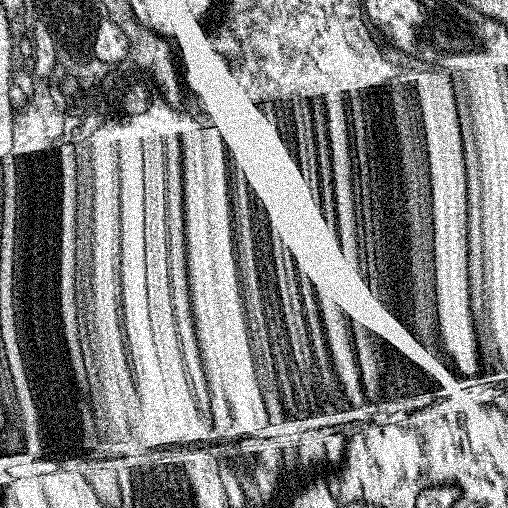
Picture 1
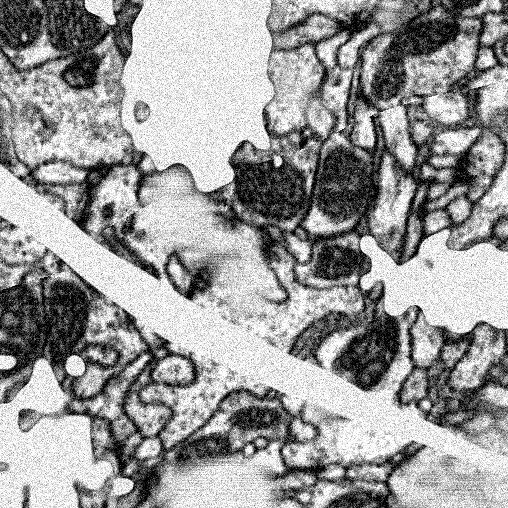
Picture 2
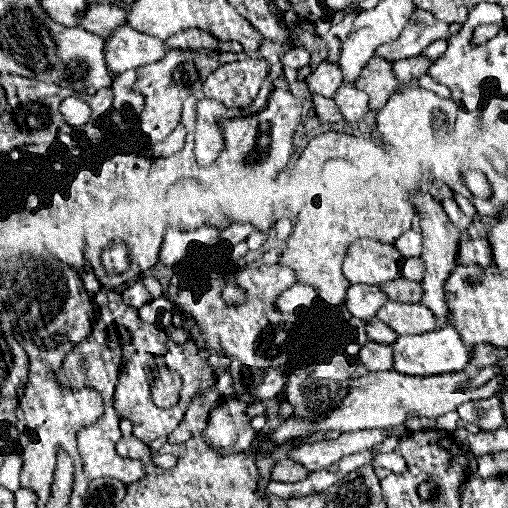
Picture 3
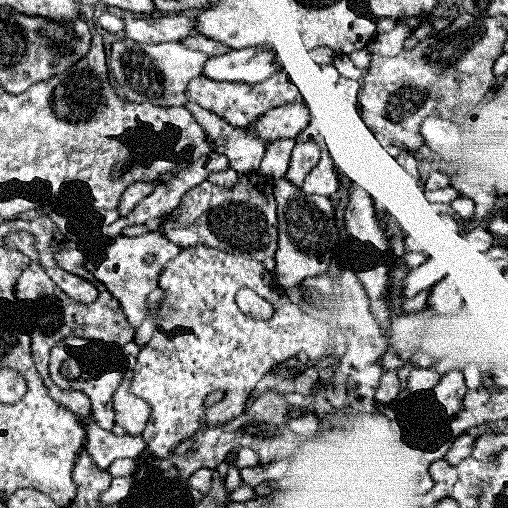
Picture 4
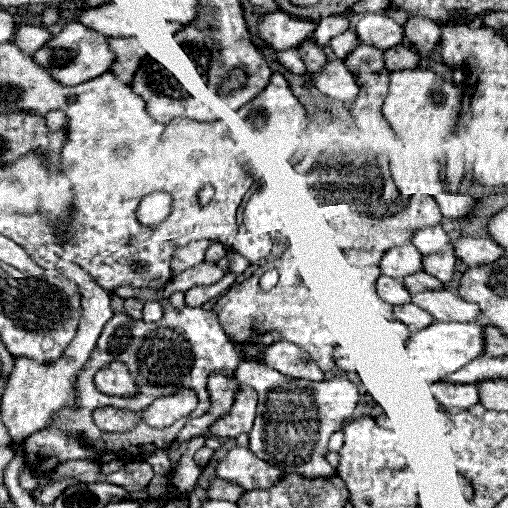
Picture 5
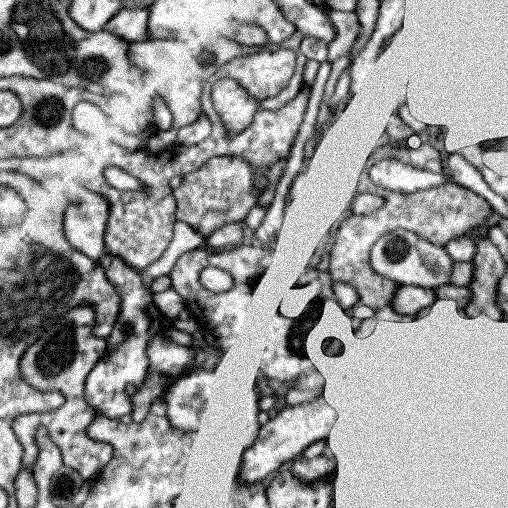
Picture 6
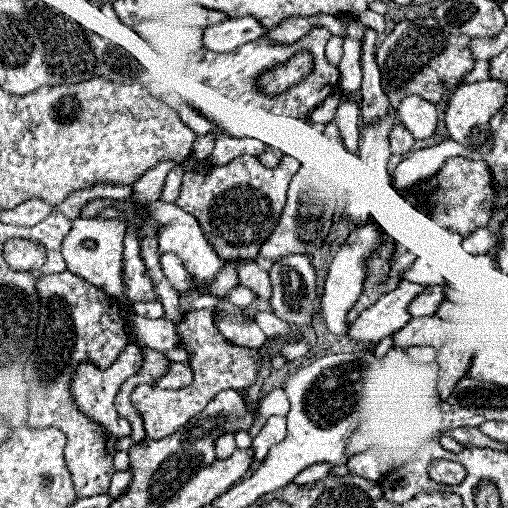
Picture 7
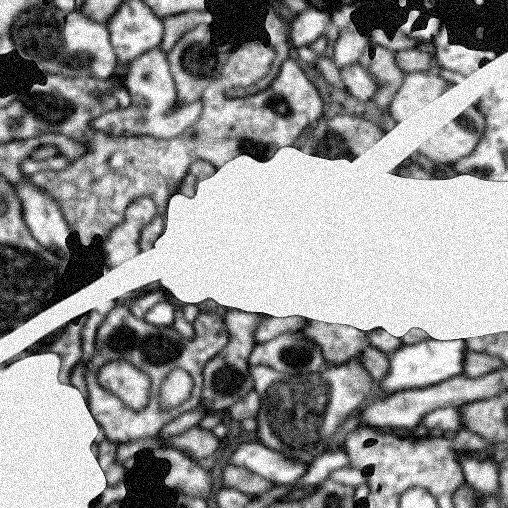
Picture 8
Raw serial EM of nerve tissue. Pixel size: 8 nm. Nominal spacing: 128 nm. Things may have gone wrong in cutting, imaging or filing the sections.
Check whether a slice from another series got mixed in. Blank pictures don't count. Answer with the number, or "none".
1

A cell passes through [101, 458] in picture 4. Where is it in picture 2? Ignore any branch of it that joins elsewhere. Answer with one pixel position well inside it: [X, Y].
[149, 449]

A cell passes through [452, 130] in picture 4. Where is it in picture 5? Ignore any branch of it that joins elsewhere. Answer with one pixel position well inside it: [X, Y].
[334, 81]

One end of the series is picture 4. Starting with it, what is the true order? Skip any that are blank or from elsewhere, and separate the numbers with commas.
4, 2, 7, 6, 3, 8, 5

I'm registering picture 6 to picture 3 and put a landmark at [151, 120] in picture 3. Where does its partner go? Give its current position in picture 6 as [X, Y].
[170, 105]

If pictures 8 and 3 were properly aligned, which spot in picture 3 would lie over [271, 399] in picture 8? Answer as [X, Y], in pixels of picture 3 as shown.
[292, 391]

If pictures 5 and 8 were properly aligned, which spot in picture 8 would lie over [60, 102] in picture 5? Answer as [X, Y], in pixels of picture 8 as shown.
[111, 68]

